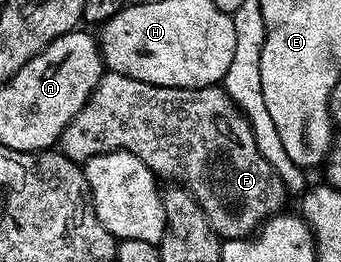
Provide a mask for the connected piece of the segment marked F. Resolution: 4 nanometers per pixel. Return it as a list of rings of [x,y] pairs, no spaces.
[[[106,72],[101,76],[90,100],[86,100],[86,104],[78,112],[78,116],[74,116],[70,124],[66,124],[58,150],[77,164],[115,150],[125,150],[138,156],[138,160],[150,167],[157,179],[164,181],[165,178],[165,183],[188,190],[190,196],[198,200],[202,212],[206,212],[216,233],[224,240],[255,235],[269,218],[285,209],[284,182],[261,156],[248,119],[240,113],[219,85],[203,86],[197,90],[151,86],[125,74]]]

